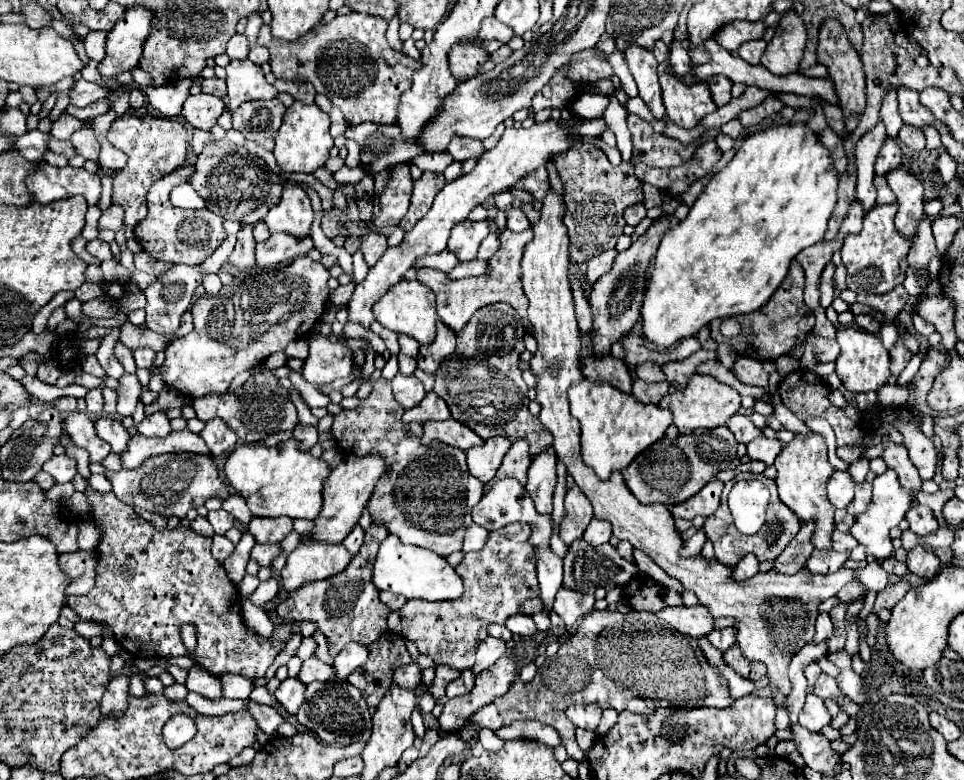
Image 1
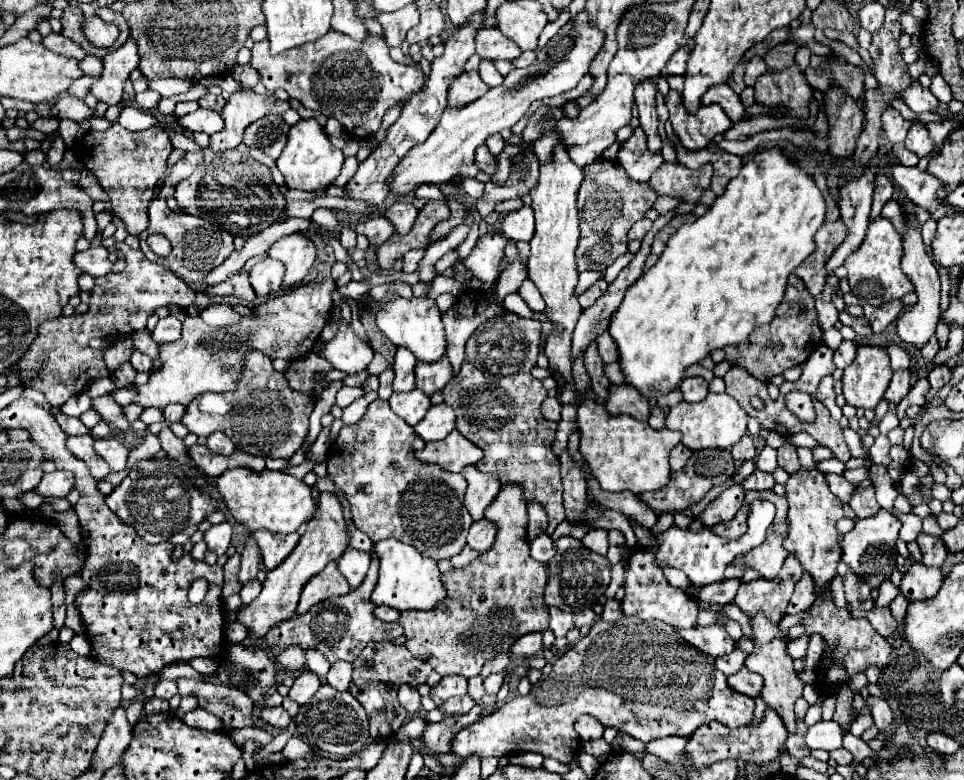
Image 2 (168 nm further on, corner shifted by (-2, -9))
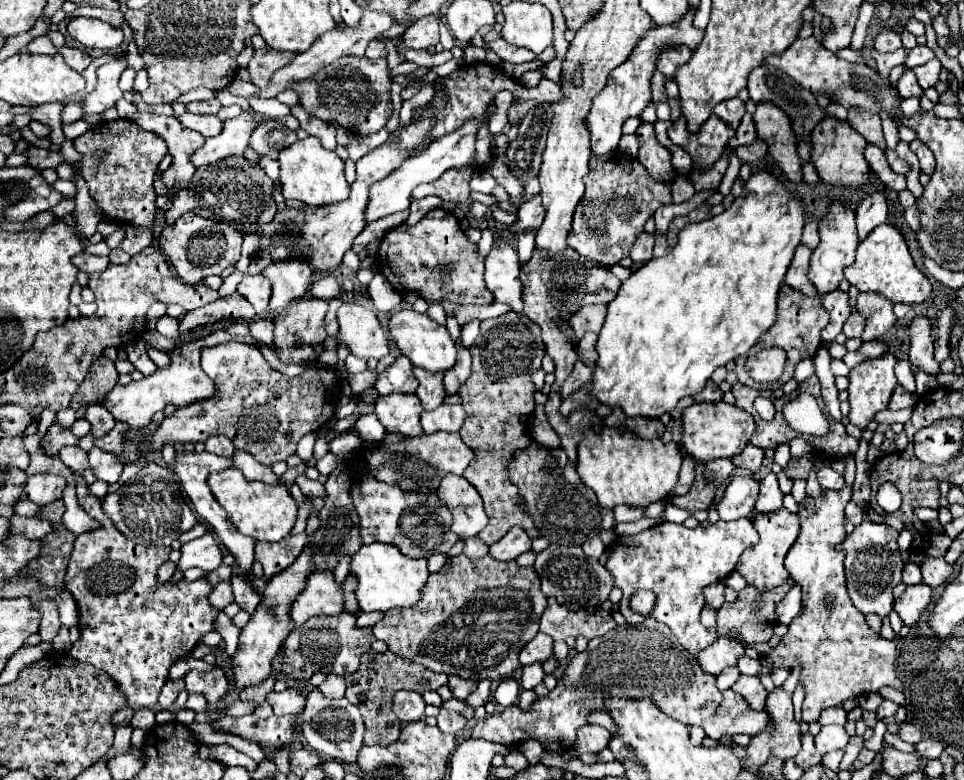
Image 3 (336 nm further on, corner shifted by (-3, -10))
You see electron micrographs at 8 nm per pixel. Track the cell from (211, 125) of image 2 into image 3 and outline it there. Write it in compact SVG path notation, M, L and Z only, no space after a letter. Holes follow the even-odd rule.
M191 112L181 114L179 122L189 130L199 132L203 138L217 136L221 132L221 128L223 128L223 124L221 124L221 120L217 116L201 116L201 114L191 114Z

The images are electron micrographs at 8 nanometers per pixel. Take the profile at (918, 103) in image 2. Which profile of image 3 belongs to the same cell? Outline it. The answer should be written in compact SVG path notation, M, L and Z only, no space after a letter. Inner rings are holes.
M907 70L899 82L897 82L897 92L901 98L921 98L923 96L923 88L917 84L917 78L913 74L913 70Z

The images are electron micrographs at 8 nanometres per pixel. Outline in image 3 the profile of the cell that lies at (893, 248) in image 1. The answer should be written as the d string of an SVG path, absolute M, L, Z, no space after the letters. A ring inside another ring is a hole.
M891 224L877 226L857 250L857 258L851 266L845 268L845 278L857 286L861 292L877 292L889 298L891 302L907 302L907 304L921 304L931 294L931 282L925 274L915 266L905 238L893 228Z

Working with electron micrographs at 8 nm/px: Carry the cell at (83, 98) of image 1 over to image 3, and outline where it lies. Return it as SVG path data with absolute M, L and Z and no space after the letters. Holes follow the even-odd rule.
M51 102L51 104L45 104L45 106L37 106L33 110L31 118L43 122L49 128L55 128L57 124L61 124L61 114L63 114L63 104Z

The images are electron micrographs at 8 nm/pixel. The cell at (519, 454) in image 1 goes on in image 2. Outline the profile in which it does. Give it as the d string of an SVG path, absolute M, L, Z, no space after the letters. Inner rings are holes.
M504 487L498 497L492 501L492 505L484 513L486 519L494 521L498 525L496 543L488 553L478 555L470 565L462 569L452 569L450 573L442 573L442 581L448 589L448 599L442 601L432 611L412 609L402 611L398 623L404 629L406 637L406 649L420 661L426 661L432 665L432 669L440 675L462 675L466 679L476 677L486 661L496 657L496 653L508 653L512 647L512 641L516 637L522 637L526 633L534 631L546 631L548 629L548 607L542 599L544 587L546 587L546 569L542 563L534 561L530 557L530 545L526 541L526 505L520 487Z

